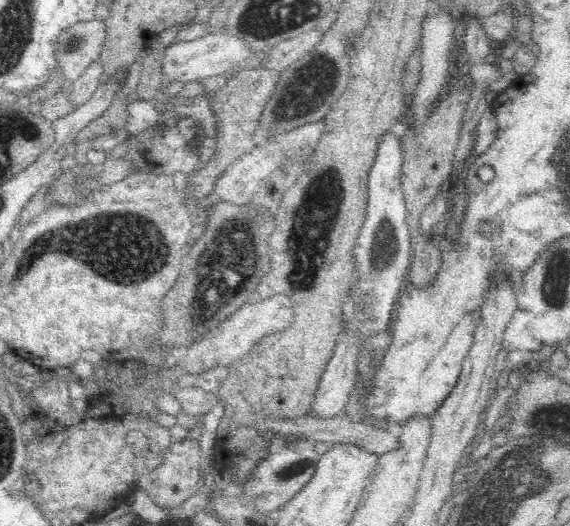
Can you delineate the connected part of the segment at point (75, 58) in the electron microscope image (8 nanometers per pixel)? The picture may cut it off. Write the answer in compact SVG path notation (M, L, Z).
M104 17L77 22L60 34L56 44L56 62L62 68L64 78L77 81L88 65L99 60L106 38Z

